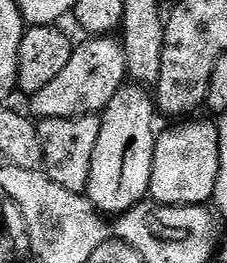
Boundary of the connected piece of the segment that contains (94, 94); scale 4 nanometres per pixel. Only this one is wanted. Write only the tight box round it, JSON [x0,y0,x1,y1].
[27,36,126,119]

